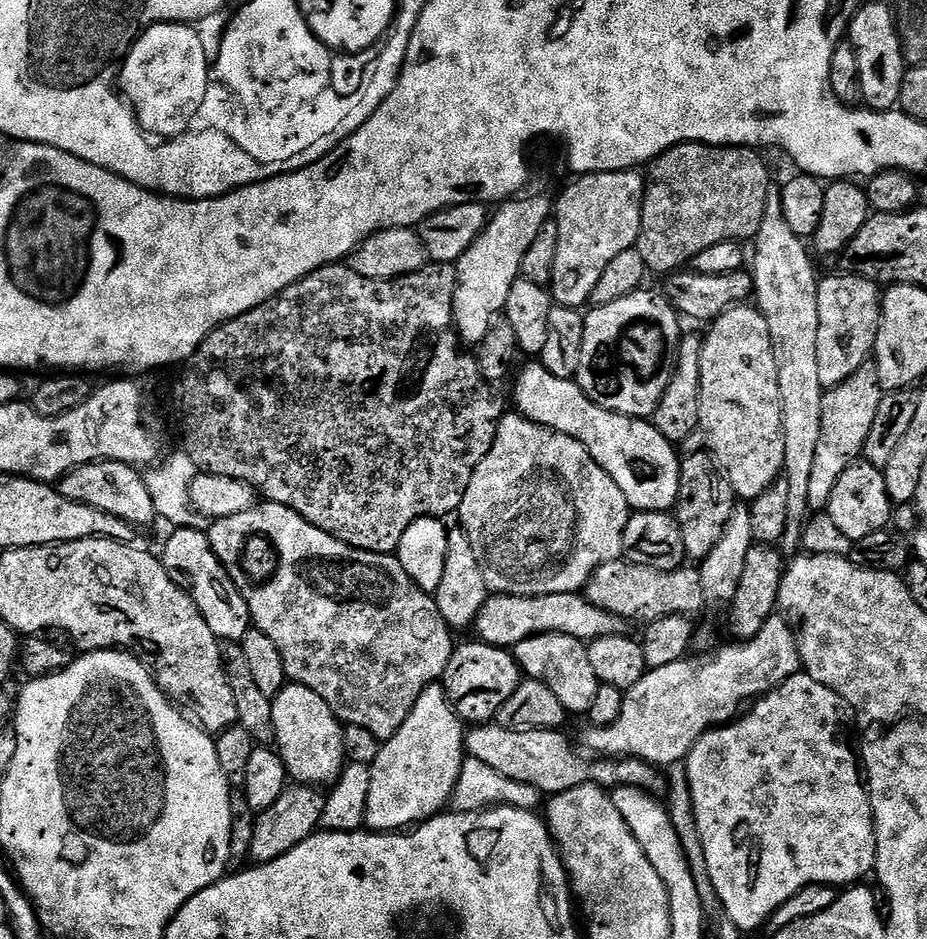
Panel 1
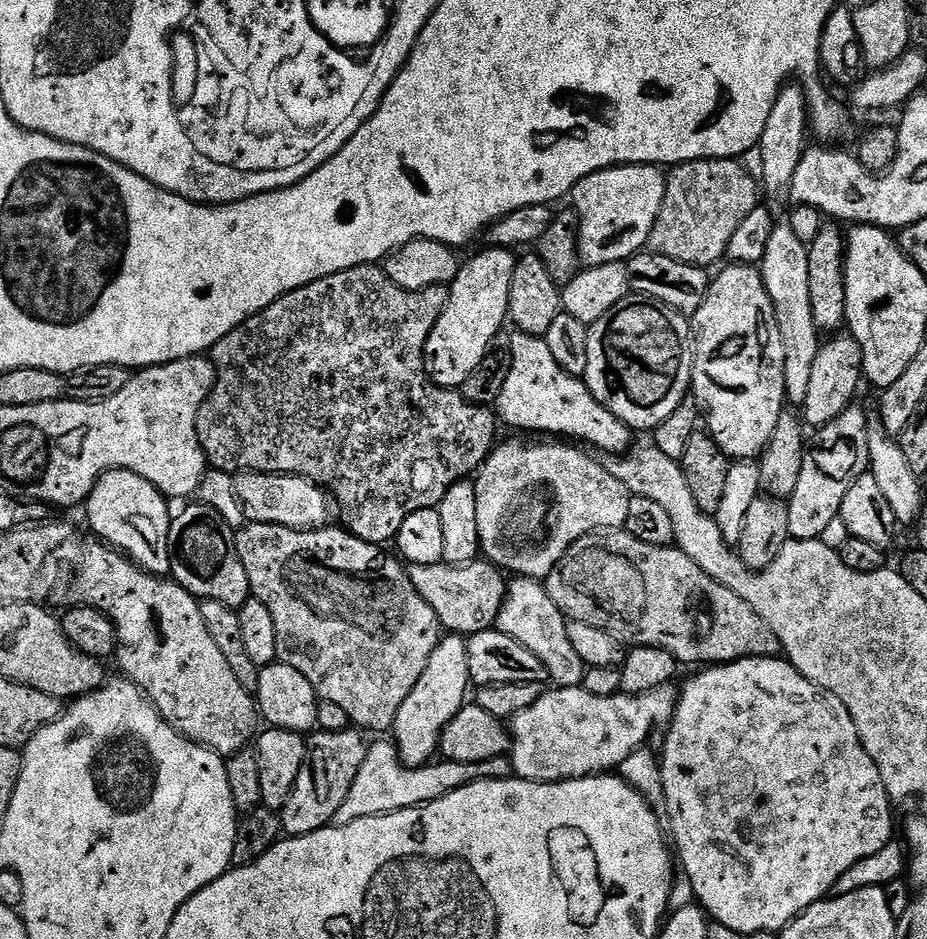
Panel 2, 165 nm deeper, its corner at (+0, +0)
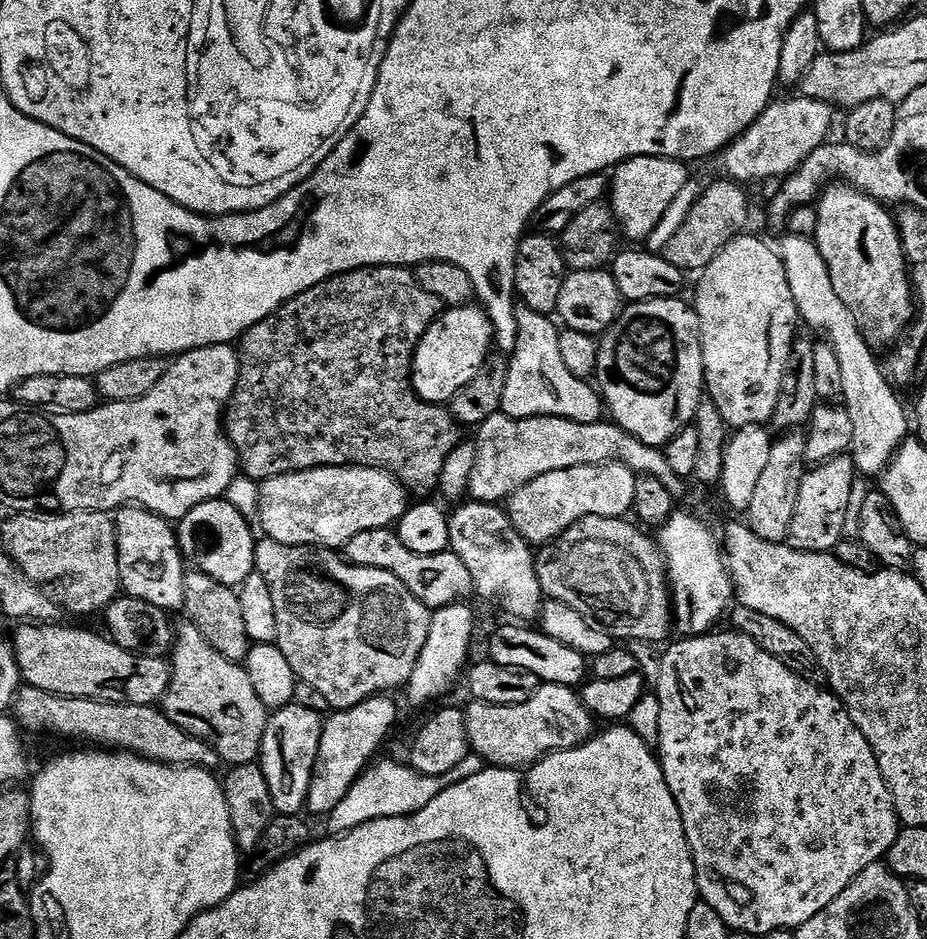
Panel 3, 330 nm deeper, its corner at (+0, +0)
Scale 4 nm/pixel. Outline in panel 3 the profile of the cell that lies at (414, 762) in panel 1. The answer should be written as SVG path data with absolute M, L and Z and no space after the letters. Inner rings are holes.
M461 602L433 611L430 634L426 634L426 646L422 646L422 654L418 654L418 666L414 666L414 674L410 674L406 685L410 703L428 704L431 700L440 700L455 686L459 676L461 679L469 663L472 635L476 632L476 616L468 606Z

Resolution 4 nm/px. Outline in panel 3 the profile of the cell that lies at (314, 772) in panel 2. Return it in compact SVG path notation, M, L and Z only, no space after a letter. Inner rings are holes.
M388 694L371 696L369 700L358 702L358 706L333 711L324 720L322 742L318 748L314 774L310 778L306 805L309 813L312 811L320 818L327 817L334 806L350 794L350 786L354 786L356 779L377 759L376 751L383 746L384 739L396 724L396 704L392 699Z

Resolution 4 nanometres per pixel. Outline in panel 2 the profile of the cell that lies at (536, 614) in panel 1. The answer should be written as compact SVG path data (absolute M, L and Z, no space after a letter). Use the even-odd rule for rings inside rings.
M484 558L470 564L413 564L408 568L408 577L414 582L414 590L418 590L430 610L434 610L441 629L465 638L493 627L508 597L509 581L505 573Z

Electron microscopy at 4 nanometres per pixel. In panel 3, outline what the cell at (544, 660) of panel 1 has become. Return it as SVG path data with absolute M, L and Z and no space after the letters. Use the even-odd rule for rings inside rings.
M464 502L448 517L451 552L462 558L466 570L470 570L472 587L488 600L500 604L505 617L516 622L532 622L540 615L540 605L546 597L538 582L536 557L533 549L518 534L507 511L500 504Z

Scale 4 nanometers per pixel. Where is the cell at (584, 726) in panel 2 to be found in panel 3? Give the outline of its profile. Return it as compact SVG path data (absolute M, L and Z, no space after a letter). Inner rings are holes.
M541 683L539 690L518 706L494 706L479 702L463 709L469 749L493 768L525 769L550 752L576 748L594 735L594 717L580 700L576 688Z

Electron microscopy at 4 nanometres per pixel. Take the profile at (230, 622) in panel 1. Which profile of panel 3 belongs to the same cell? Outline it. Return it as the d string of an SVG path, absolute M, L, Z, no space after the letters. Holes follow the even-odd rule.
M227 498L202 502L202 506L194 506L190 514L178 521L176 538L180 541L180 555L195 571L210 574L214 582L239 589L240 584L256 571L258 540L252 537L252 528L250 521L234 510Z

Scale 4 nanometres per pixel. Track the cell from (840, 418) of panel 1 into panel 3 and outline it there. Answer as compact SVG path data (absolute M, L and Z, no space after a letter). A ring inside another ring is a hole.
M851 455L835 456L825 464L805 471L798 490L798 506L794 506L794 522L790 522L787 543L799 552L832 552L844 539L846 510L850 506L850 490L858 479L856 463Z

